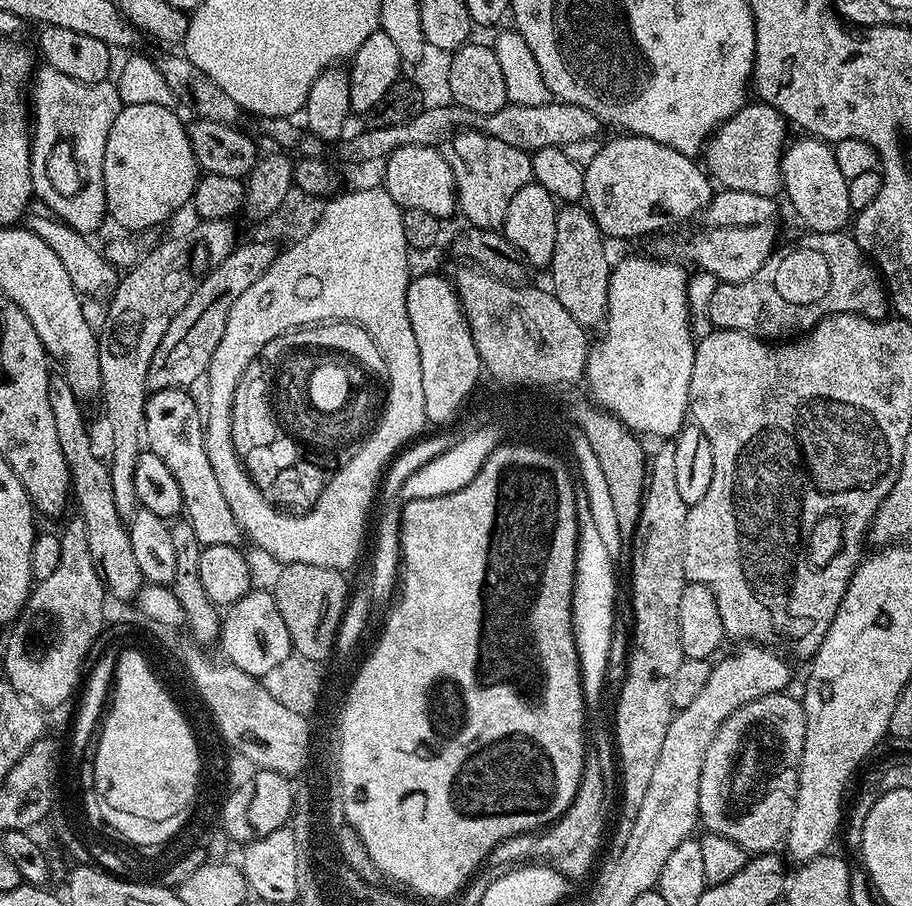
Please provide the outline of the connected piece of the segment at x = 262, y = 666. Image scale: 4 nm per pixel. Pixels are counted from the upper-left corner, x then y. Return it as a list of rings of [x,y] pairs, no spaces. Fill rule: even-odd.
[[[253,590],[238,598],[238,602],[227,605],[222,616],[218,644],[224,647],[222,656],[227,663],[257,678],[263,678],[294,652],[286,624],[282,622],[282,614],[278,614],[276,598],[271,591]]]

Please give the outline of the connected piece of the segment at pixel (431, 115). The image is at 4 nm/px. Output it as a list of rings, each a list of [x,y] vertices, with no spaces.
[[[445,102],[445,104],[436,104],[433,108],[421,107],[420,113],[410,118],[410,122],[402,122],[402,126],[365,127],[365,132],[352,137],[349,135],[339,147],[341,146],[341,154],[356,164],[362,163],[363,160],[380,162],[402,146],[439,145],[465,126],[490,134],[502,142],[507,142],[509,146],[518,146],[518,150],[531,154],[543,148],[564,149],[570,143],[596,140],[599,137],[600,128],[602,129],[602,121],[593,112],[586,110],[586,106],[574,106],[563,102],[549,102],[542,106],[520,106],[508,103],[502,110],[494,110],[494,114],[485,116],[475,116],[470,110]]]

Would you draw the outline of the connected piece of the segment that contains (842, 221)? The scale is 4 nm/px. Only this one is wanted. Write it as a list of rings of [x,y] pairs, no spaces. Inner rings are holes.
[[[815,138],[800,139],[804,140],[793,139],[785,147],[784,157],[780,160],[783,195],[788,195],[788,200],[792,203],[793,210],[800,215],[805,229],[814,232],[838,232],[847,229],[853,215],[850,190],[848,180],[842,178],[842,170],[838,170],[838,162],[834,162],[832,144]]]

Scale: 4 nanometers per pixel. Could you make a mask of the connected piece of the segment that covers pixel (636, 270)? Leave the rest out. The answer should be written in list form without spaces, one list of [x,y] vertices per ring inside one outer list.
[[[628,256],[612,264],[608,314],[604,317],[599,333],[600,341],[597,344],[595,341],[588,349],[586,385],[596,399],[593,401],[604,411],[618,417],[633,432],[649,432],[652,436],[672,438],[684,427],[690,416],[688,391],[690,370],[694,370],[696,340],[692,334],[692,323],[688,321],[689,273],[671,259],[660,259],[664,260],[655,260],[652,256]]]

